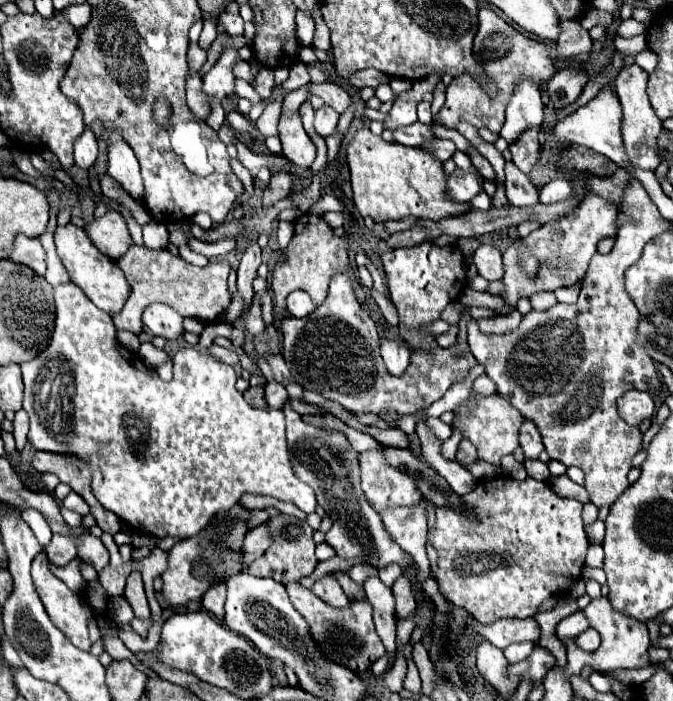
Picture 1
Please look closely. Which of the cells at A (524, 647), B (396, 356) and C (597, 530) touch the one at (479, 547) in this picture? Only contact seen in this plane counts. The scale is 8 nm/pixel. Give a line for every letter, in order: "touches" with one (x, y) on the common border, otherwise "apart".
A: apart
B: apart
C: touches (586, 534)

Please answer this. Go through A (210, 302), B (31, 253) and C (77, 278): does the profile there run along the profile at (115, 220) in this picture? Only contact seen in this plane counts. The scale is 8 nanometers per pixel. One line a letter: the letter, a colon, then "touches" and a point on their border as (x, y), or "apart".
A: touches (125, 251)
B: apart
C: touches (96, 246)

